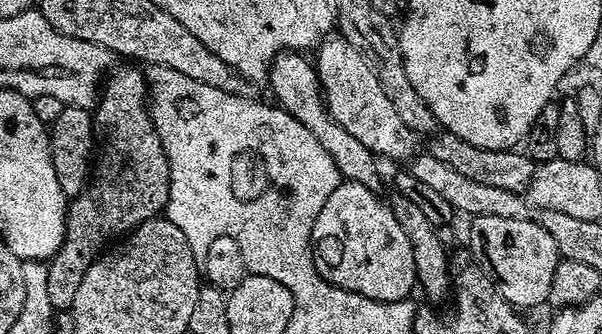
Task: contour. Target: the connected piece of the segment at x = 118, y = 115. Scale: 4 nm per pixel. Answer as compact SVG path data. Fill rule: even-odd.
M120 71L105 85L104 91L105 95L101 99L99 96L94 107L94 127L99 138L100 135L104 138L100 164L96 176L87 180L88 188L69 202L64 244L47 264L46 293L56 313L67 312L74 305L86 269L105 250L104 239L119 240L127 236L132 228L157 218L168 205L170 165L152 126L145 78L143 81L134 71Z

